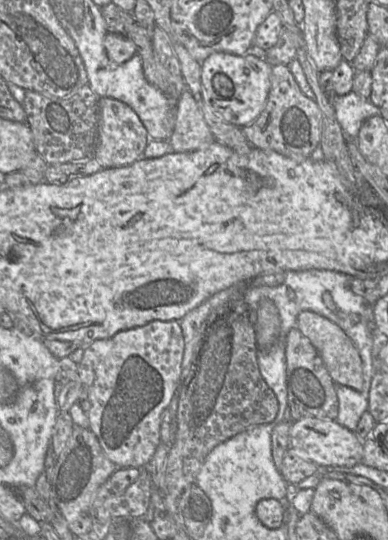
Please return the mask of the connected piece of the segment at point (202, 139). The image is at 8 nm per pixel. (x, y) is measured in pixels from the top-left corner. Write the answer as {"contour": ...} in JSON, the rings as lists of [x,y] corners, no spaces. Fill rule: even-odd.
{"contour":[[[189,91],[174,104],[174,122],[168,142],[174,152],[193,152],[217,142]]]}

